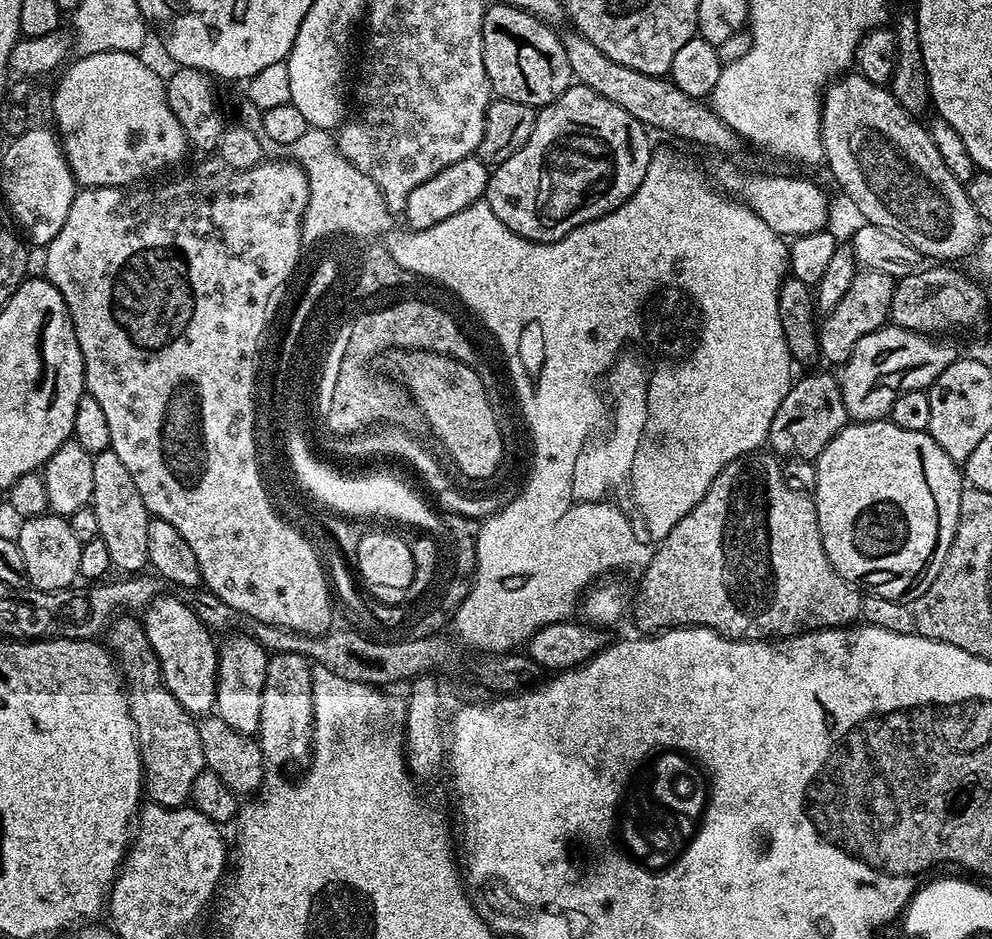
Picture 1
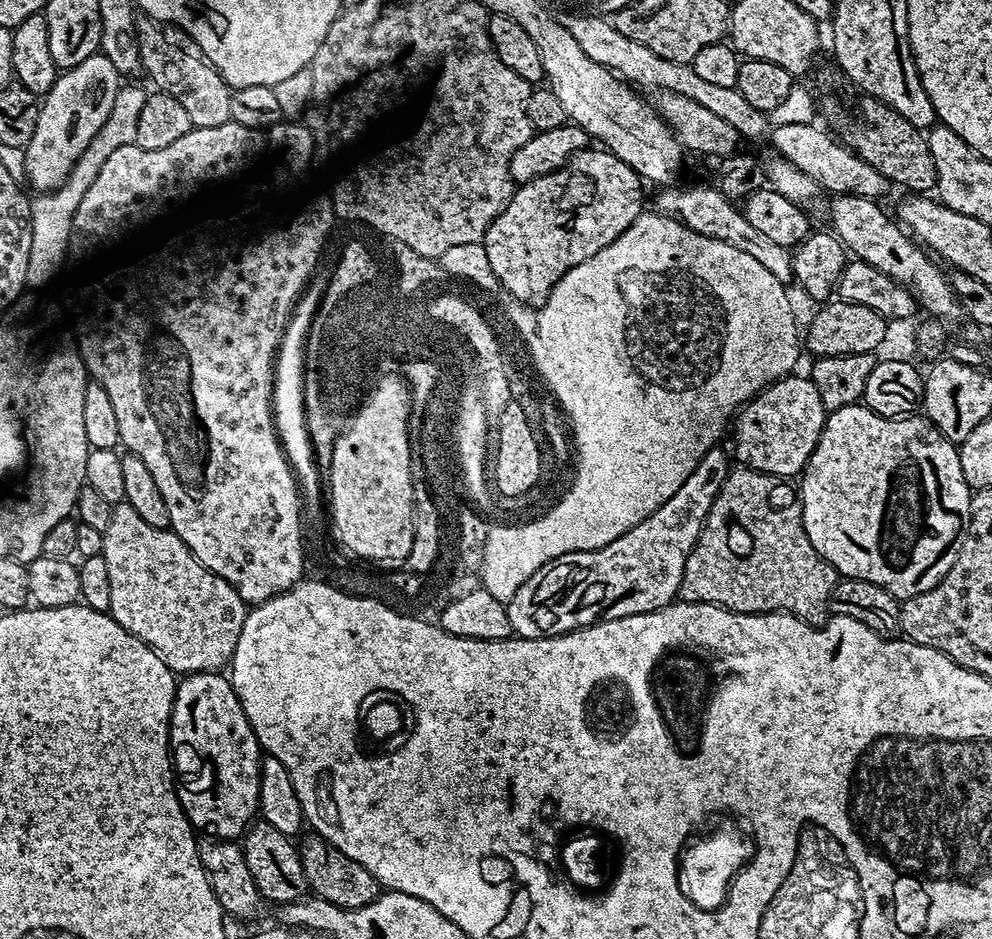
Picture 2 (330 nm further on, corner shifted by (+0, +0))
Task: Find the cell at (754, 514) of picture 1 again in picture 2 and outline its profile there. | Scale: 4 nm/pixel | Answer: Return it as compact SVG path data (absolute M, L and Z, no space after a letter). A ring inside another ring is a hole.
M753 468L731 469L714 506L704 520L704 528L686 558L679 599L686 604L717 604L732 612L788 612L807 624L820 626L829 619L828 599L838 573L814 550L804 529L800 493L783 476L755 472Z

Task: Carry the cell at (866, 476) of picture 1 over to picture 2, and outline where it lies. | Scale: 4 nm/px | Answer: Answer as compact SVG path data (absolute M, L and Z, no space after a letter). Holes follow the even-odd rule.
M860 402L840 408L836 412L827 413L822 434L810 454L808 464L799 477L798 491L800 493L800 504L804 507L802 510L804 529L814 546L814 550L818 550L821 558L832 565L841 577L849 580L874 582L874 586L882 586L891 596L897 598L922 594L926 590L938 586L938 582L942 582L942 578L948 573L950 566L954 566L955 551L960 546L966 523L970 518L970 502L973 493L973 489L968 487L966 478L962 474L962 462L957 445L953 441L947 440L933 426L931 420L920 414L886 418L874 414Z

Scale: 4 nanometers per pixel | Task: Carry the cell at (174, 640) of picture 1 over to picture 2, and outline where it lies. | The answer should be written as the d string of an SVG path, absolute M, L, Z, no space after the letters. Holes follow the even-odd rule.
M219 671L193 672L177 683L176 701L172 707L170 751L178 777L176 793L193 829L214 840L236 842L248 831L260 811L262 749L254 730L248 726L246 710L242 710L242 702L238 702L231 679L220 675L224 674Z

